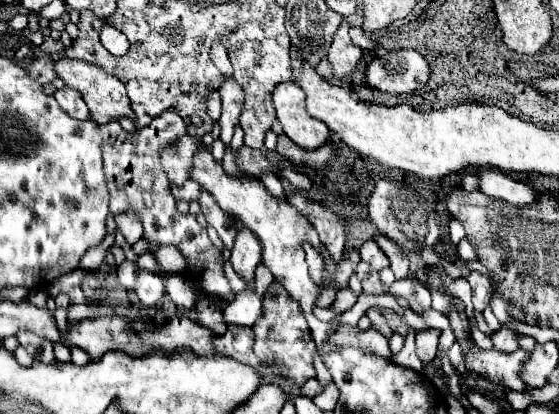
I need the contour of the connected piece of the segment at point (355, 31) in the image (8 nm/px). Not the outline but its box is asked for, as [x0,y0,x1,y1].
[349,26,375,54]

